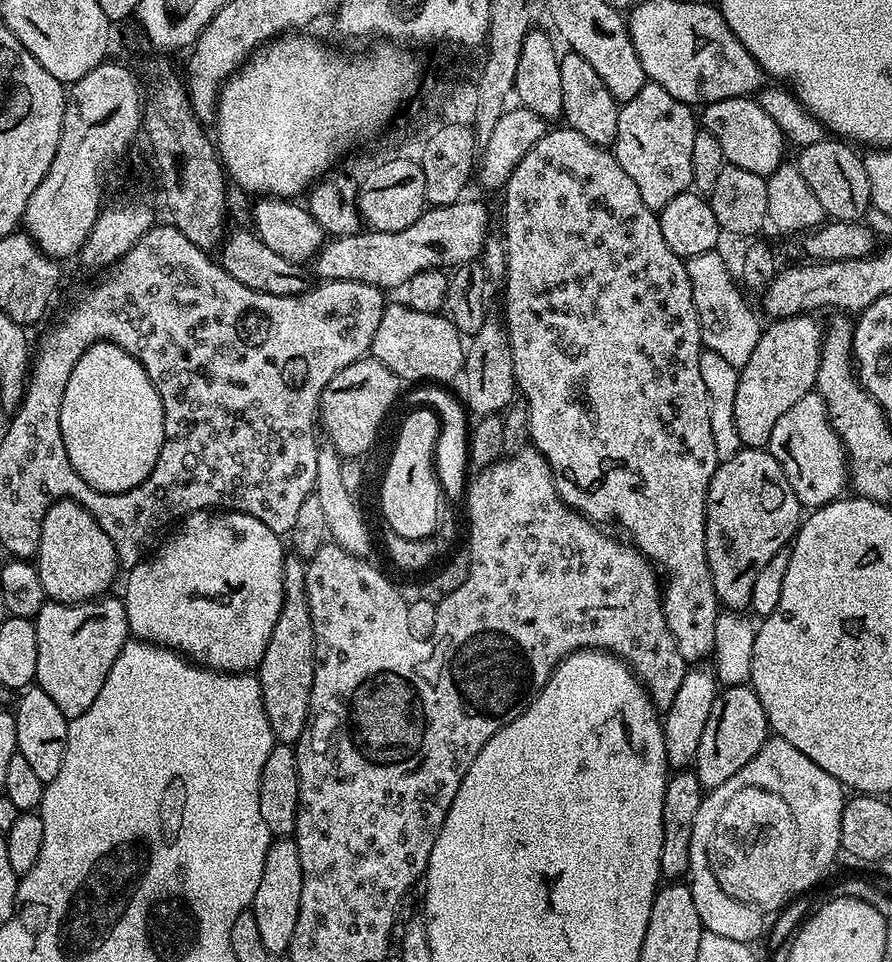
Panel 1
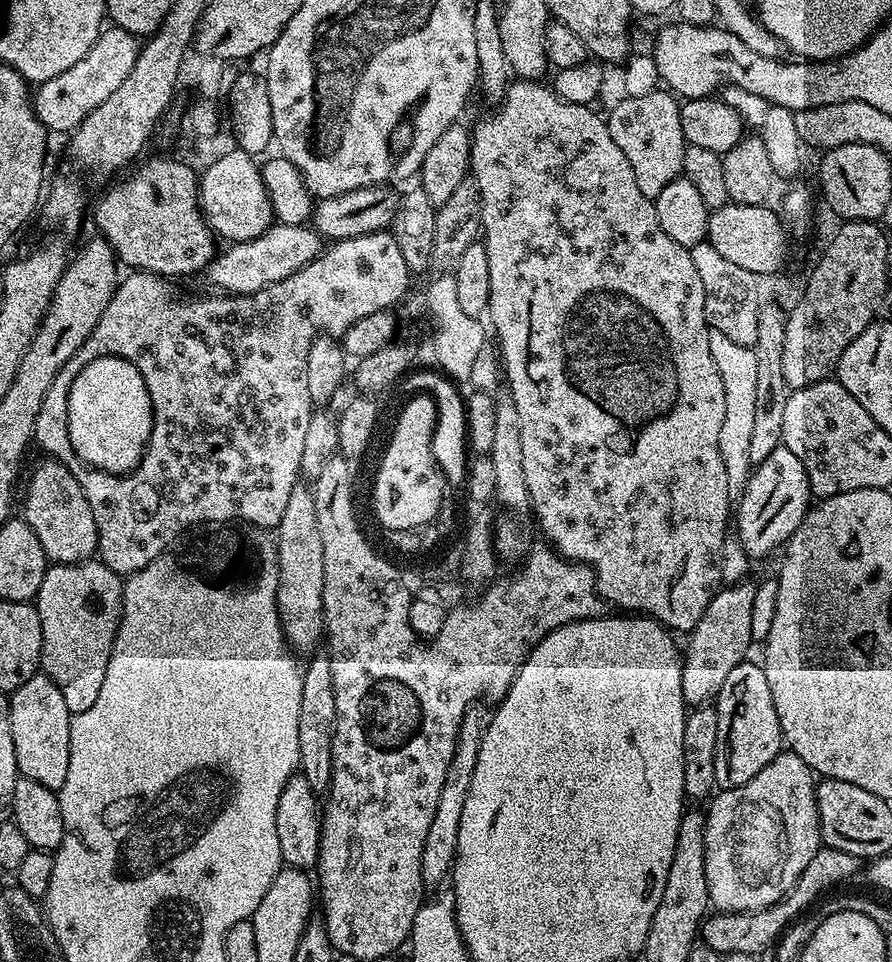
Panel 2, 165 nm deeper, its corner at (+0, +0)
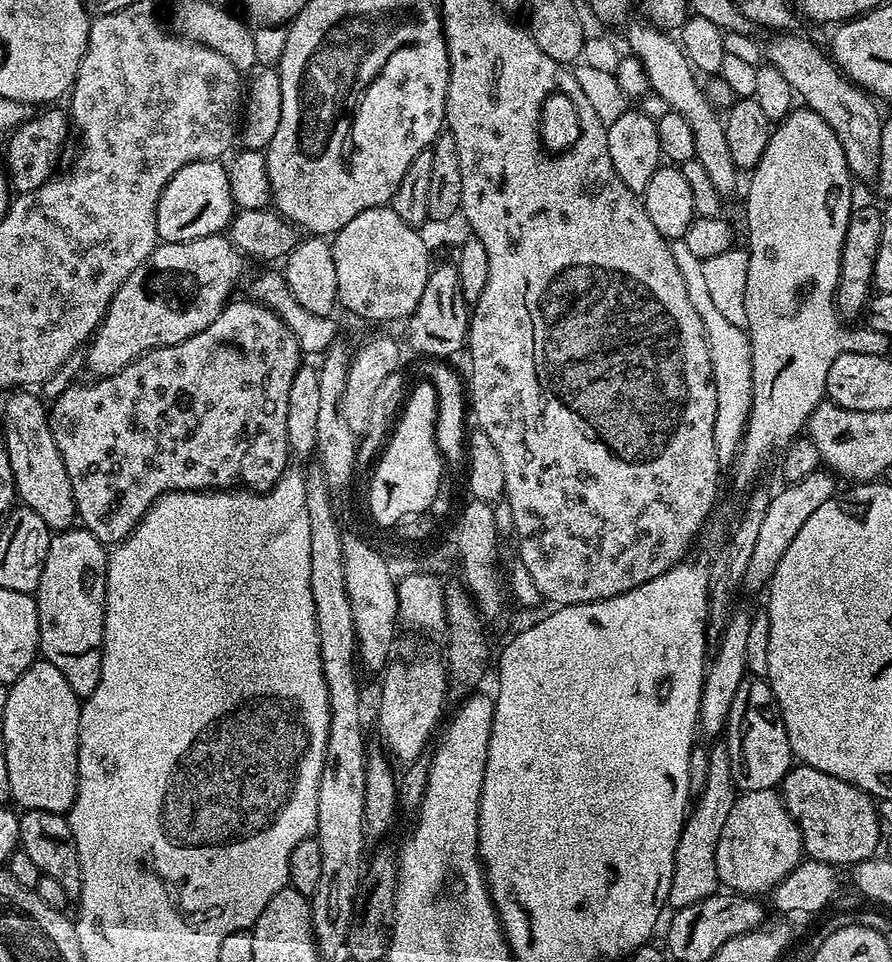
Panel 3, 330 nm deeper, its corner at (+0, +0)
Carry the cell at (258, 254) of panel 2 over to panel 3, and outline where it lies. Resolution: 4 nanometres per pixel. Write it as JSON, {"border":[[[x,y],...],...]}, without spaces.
{"border":[[[224,234],[173,244],[157,243],[156,249],[146,258],[146,262],[142,262],[142,266],[138,266],[138,270],[134,270],[134,274],[130,274],[126,282],[122,282],[106,310],[104,319],[100,321],[87,345],[88,368],[93,372],[93,377],[113,376],[150,350],[186,342],[186,338],[206,330],[206,326],[210,326],[214,318],[218,318],[225,304],[233,299],[232,291],[235,290],[236,283],[245,279],[244,259],[245,253],[236,248]]]}

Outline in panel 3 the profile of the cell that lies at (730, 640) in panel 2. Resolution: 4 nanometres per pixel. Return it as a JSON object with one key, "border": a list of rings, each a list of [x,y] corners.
{"border":[[[817,470],[806,474],[793,484],[785,483],[784,489],[780,493],[773,495],[763,516],[763,523],[759,530],[759,537],[755,540],[754,554],[750,557],[749,566],[746,568],[743,587],[763,589],[768,581],[772,579],[774,570],[778,570],[778,562],[782,562],[782,554],[786,554],[786,549],[790,547],[790,542],[794,542],[798,530],[802,530],[806,518],[822,506],[831,496],[837,495],[837,477],[827,470]]]}

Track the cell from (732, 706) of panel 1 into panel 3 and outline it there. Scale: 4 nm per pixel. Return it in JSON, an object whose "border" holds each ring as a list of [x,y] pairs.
{"border":[[[749,674],[745,676],[742,686],[738,686],[738,694],[734,694],[734,702],[730,706],[728,715],[726,743],[730,758],[730,774],[734,774],[734,782],[741,793],[766,790],[767,788],[775,789],[784,779],[785,774],[792,771],[794,767],[792,747],[786,738],[786,726],[782,722],[780,707],[767,679]]]}

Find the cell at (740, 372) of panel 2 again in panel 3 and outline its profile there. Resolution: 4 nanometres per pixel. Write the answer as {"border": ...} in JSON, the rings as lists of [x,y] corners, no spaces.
{"border":[[[683,238],[671,241],[672,257],[682,274],[682,282],[686,282],[686,294],[690,294],[690,303],[698,318],[702,318],[702,326],[706,334],[706,346],[710,354],[712,381],[718,398],[718,414],[714,414],[714,450],[722,458],[735,457],[740,451],[740,443],[744,441],[744,427],[748,424],[748,415],[752,409],[752,347],[750,338],[744,328],[734,326],[714,306],[710,298],[710,290],[704,274],[704,261],[698,258],[686,246]]]}

